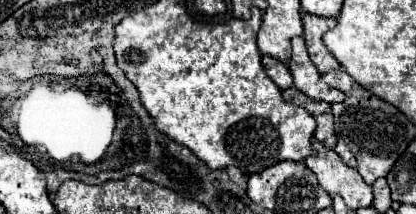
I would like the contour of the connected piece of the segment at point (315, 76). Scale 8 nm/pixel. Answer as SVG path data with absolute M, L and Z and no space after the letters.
M292 38L292 60L290 60L290 74L294 76L294 86L306 94L312 100L324 100L324 102L342 102L344 94L332 86L328 86L312 60L308 58L304 40Z

